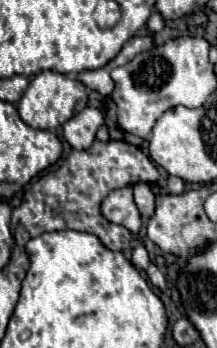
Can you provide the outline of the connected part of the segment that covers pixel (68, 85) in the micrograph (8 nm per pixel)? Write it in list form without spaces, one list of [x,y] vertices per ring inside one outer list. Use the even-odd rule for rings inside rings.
[[[41,71],[37,73],[27,91],[23,93],[17,109],[21,119],[35,127],[35,129],[55,129],[59,125],[63,125],[69,117],[73,117],[73,113],[79,113],[81,109],[87,107],[87,91],[85,85],[81,85],[81,81],[71,79],[63,73],[55,73],[55,71]]]

